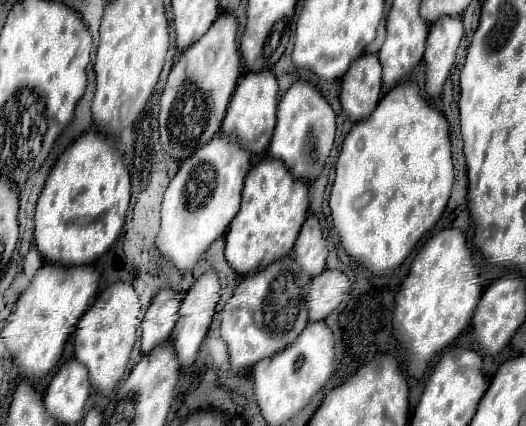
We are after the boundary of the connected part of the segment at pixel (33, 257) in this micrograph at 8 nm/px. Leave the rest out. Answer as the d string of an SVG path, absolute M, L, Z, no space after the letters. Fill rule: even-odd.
M32 246L30 252L28 252L26 258L24 258L24 274L26 274L28 278L32 278L32 274L34 274L40 266L42 266L42 256L40 256L40 252Z

